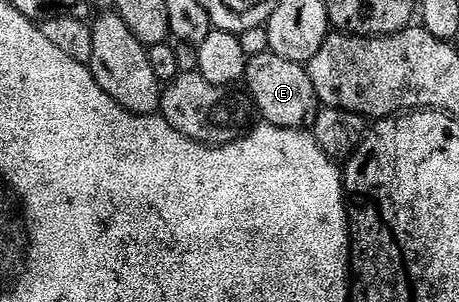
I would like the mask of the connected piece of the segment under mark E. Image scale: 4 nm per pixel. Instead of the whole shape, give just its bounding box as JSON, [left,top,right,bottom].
[245,49,316,128]

